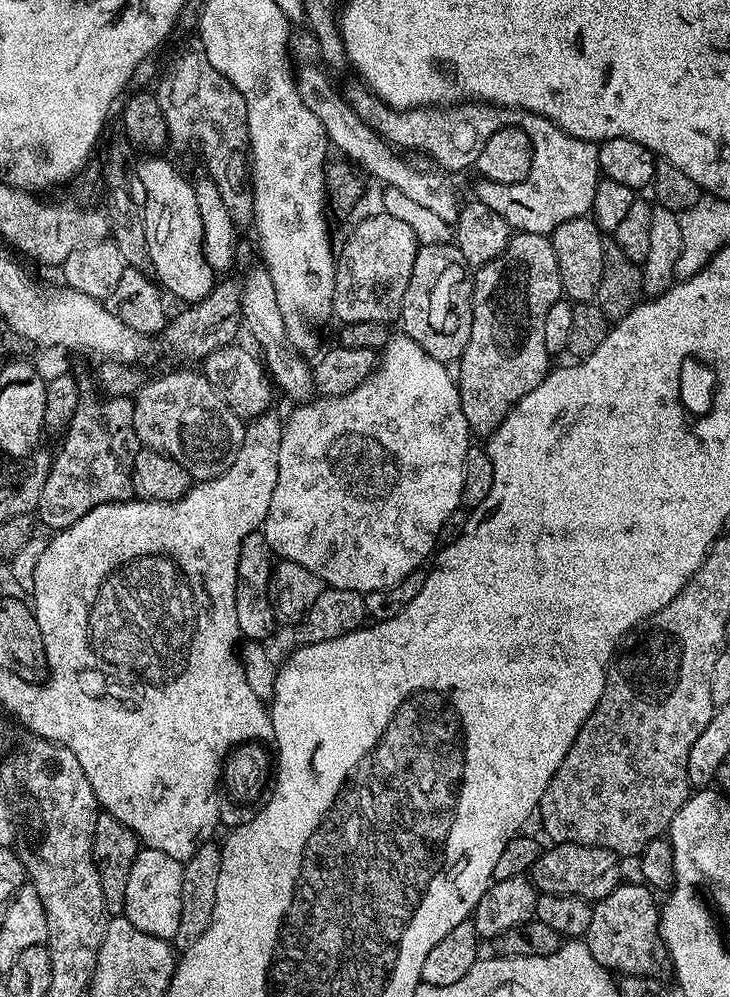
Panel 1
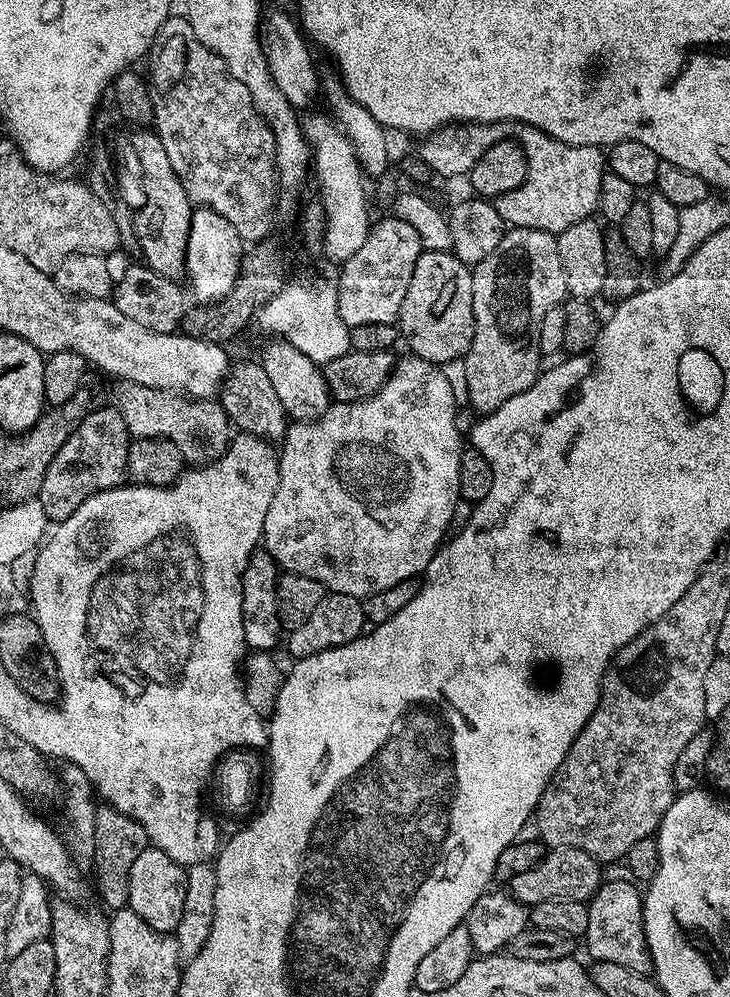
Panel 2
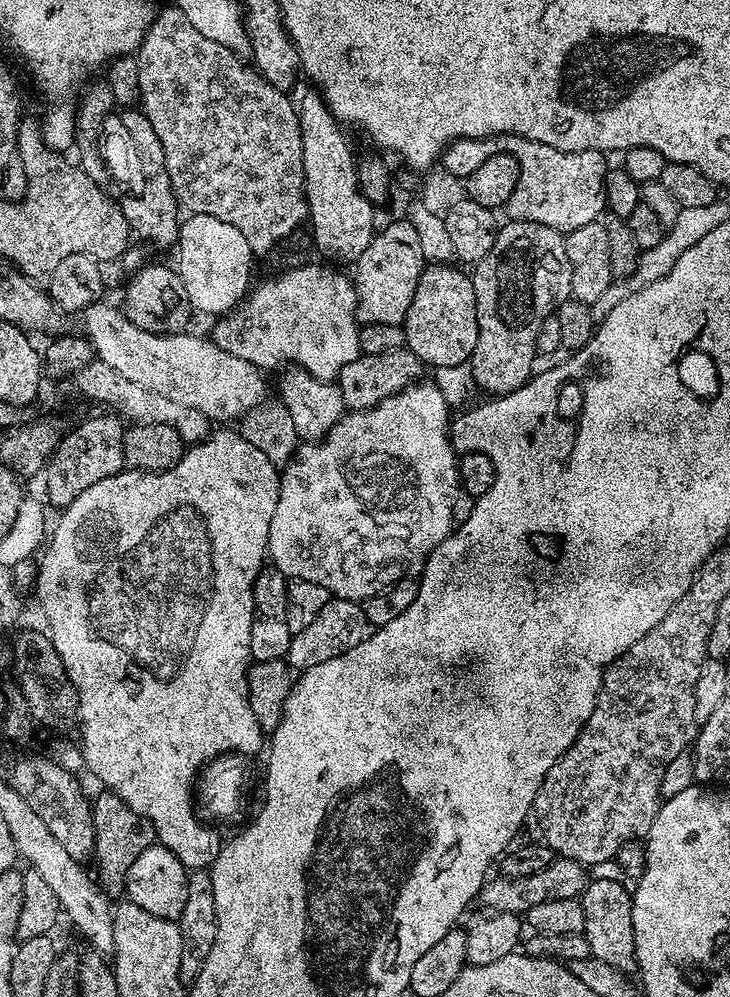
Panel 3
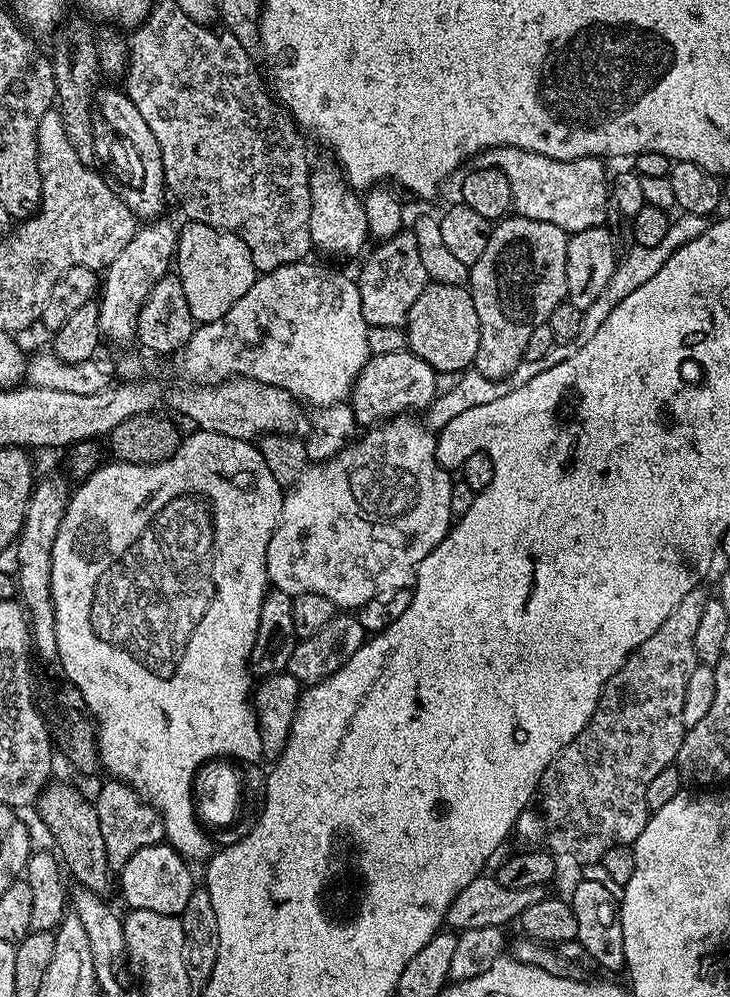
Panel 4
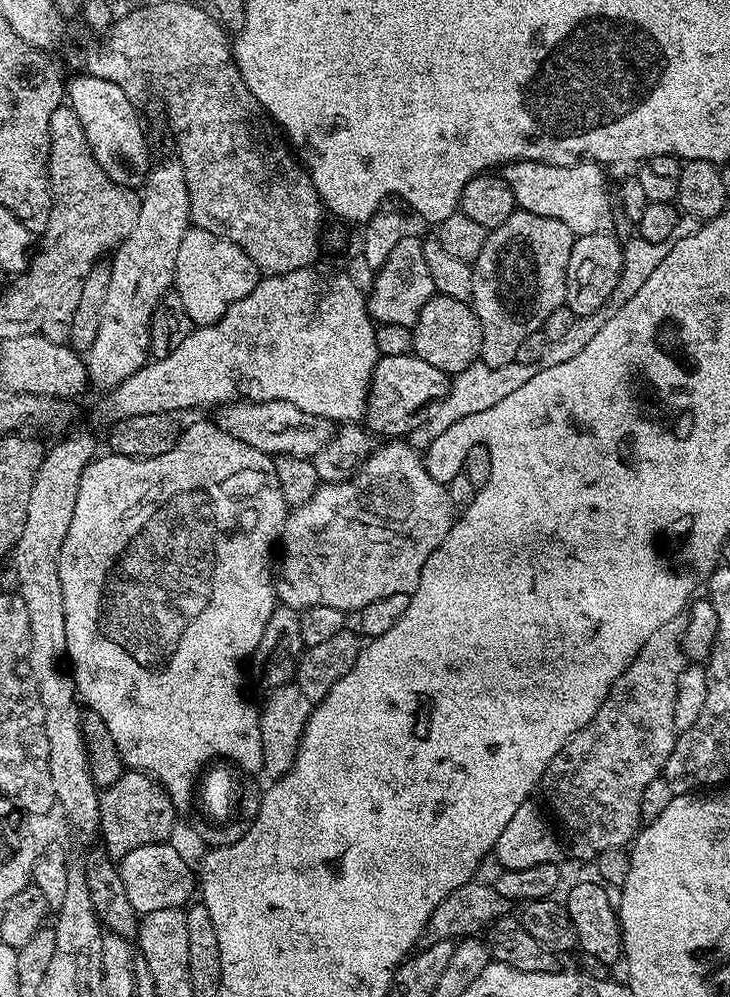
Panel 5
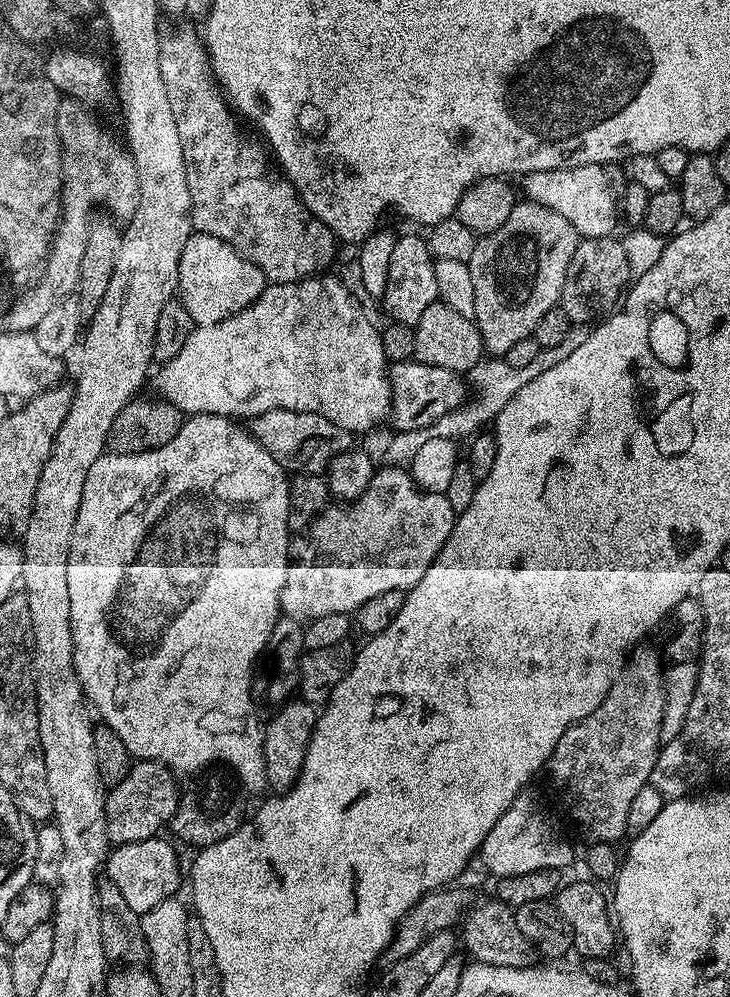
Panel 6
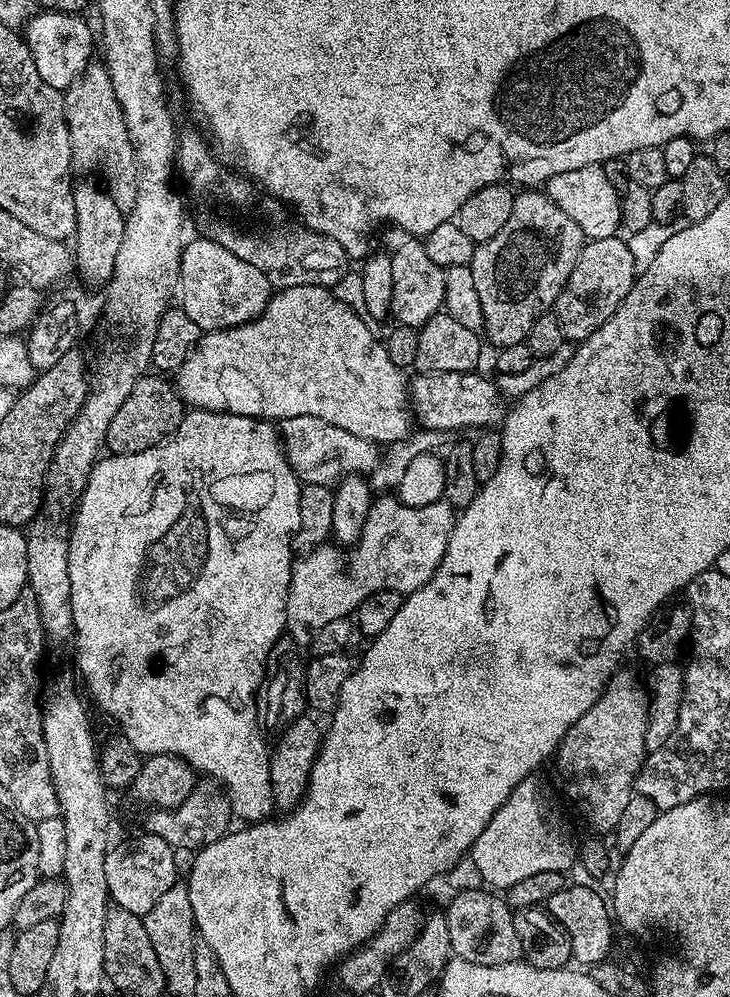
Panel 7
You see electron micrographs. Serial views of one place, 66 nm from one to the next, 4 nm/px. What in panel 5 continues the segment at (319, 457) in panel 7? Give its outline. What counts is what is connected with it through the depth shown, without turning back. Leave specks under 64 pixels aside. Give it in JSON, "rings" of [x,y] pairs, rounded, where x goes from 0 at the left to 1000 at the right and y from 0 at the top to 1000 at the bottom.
{"rings":[[[330,399],[300,406],[295,413],[293,423],[299,428],[326,439],[326,443],[337,443],[337,447],[348,447],[348,451],[366,453],[374,459],[385,455],[426,459],[441,451],[441,447],[455,444],[458,436],[456,422],[419,415],[419,411],[408,411],[408,407],[397,407],[397,403],[385,401]]]}

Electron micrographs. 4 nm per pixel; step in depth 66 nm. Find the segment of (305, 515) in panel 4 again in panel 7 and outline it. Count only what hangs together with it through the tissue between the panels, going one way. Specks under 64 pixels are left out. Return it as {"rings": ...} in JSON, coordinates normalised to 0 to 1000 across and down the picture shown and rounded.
{"rings":[[[521,495],[514,498],[501,516],[501,524],[490,544],[481,551],[482,559],[477,562],[477,578],[471,575],[471,562],[466,559],[467,551],[459,545],[445,544],[432,547],[418,558],[407,557],[400,564],[400,579],[395,589],[395,617],[407,622],[421,632],[432,632],[447,628],[447,624],[458,624],[458,620],[481,619],[488,609],[507,596],[534,592],[558,596],[573,592],[600,572],[605,560],[611,556],[611,548],[616,544],[622,511],[612,504],[585,506],[577,510],[558,510],[537,495]]]}

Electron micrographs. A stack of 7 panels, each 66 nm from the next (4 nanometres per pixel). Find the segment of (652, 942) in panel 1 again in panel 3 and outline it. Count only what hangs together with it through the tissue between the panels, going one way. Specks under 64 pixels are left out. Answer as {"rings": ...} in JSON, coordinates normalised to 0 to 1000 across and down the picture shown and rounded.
{"rings":[[[807,882],[793,900],[800,918],[799,938],[818,963],[841,969],[856,977],[871,975],[868,957],[868,927],[866,925],[866,895],[855,892],[844,883]]]}

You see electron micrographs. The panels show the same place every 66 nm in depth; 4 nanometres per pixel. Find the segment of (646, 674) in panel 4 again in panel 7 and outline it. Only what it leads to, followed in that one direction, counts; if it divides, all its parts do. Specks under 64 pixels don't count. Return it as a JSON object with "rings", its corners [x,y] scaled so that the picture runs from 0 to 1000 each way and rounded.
{"rings":[[[845,673],[844,677],[833,683],[833,689],[781,728],[781,732],[770,740],[766,750],[759,755],[762,770],[773,781],[773,790],[778,793],[781,801],[789,805],[792,813],[800,817],[800,822],[812,830],[812,836],[837,836],[847,828],[847,820],[852,820],[852,812],[858,812],[858,804],[868,797],[871,778],[882,766],[885,747],[888,745],[888,715],[890,713],[890,694],[886,689],[877,687],[877,682],[866,674]]]}

